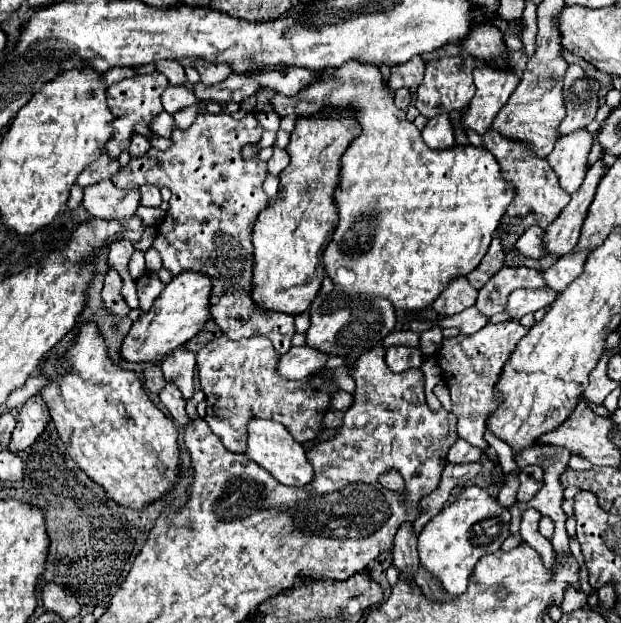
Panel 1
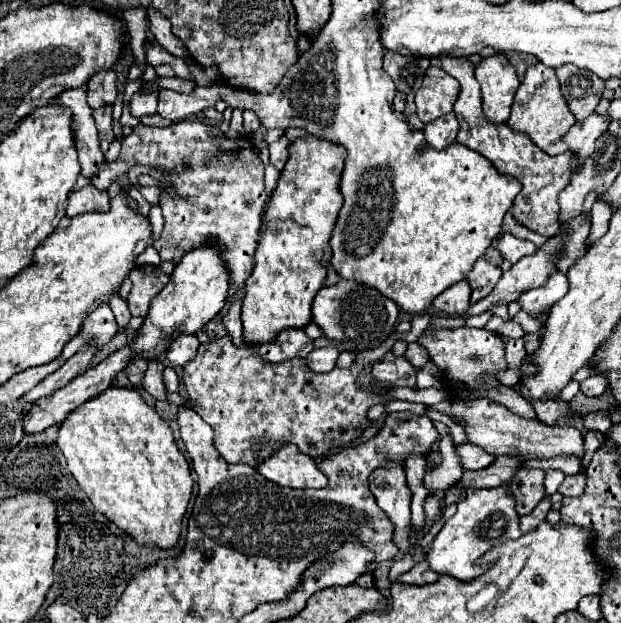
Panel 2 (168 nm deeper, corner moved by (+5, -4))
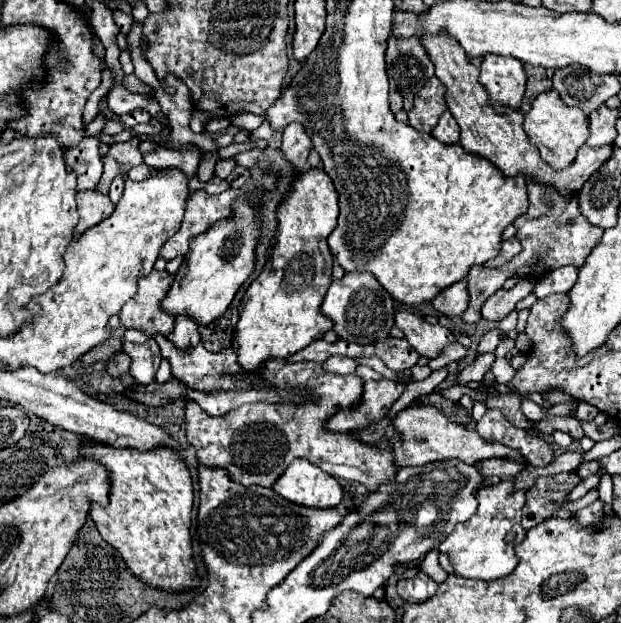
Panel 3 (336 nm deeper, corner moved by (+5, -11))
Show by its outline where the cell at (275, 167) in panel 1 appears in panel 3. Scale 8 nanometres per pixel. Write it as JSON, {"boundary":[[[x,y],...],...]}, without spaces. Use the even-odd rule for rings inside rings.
{"boundary":[[[293,122],[285,128],[283,132],[283,142],[281,142],[281,152],[283,152],[283,158],[293,166],[297,168],[299,172],[307,170],[309,164],[307,164],[307,156],[309,156],[309,150],[311,150],[311,140],[309,136],[305,134],[303,126]]]}

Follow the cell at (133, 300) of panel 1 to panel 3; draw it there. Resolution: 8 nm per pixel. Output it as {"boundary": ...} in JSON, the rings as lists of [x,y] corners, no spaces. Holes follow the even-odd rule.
{"boundary":[[[127,328],[123,336],[123,352],[133,360],[129,374],[143,386],[151,384],[155,380],[159,362],[163,360],[157,342],[141,330]]]}

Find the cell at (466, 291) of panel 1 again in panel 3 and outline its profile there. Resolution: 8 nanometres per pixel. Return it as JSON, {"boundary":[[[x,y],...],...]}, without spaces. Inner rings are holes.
{"boundary":[[[459,280],[453,286],[445,288],[433,302],[433,308],[441,312],[447,318],[457,318],[467,310],[469,304],[469,292],[467,292],[467,280]]]}

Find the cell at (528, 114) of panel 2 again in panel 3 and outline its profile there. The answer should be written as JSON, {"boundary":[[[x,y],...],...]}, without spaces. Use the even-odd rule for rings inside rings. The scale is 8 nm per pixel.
{"boundary":[[[547,90],[541,92],[533,104],[531,110],[525,114],[525,122],[523,122],[525,132],[529,134],[531,142],[539,148],[541,152],[541,160],[551,166],[553,170],[561,170],[565,166],[569,166],[577,154],[577,150],[585,144],[587,136],[589,136],[589,120],[587,116],[581,112],[581,108],[571,108],[567,106],[559,94],[555,90]]]}

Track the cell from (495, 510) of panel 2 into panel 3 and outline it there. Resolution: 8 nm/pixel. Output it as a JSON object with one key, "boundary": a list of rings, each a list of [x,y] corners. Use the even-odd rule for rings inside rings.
{"boundary":[[[503,480],[495,486],[485,486],[477,490],[477,514],[471,520],[457,524],[455,530],[439,544],[439,550],[447,554],[453,574],[461,578],[475,578],[475,580],[497,580],[511,574],[517,566],[515,544],[519,544],[525,536],[521,528],[521,508],[525,504],[523,492],[513,492],[513,484]]]}

